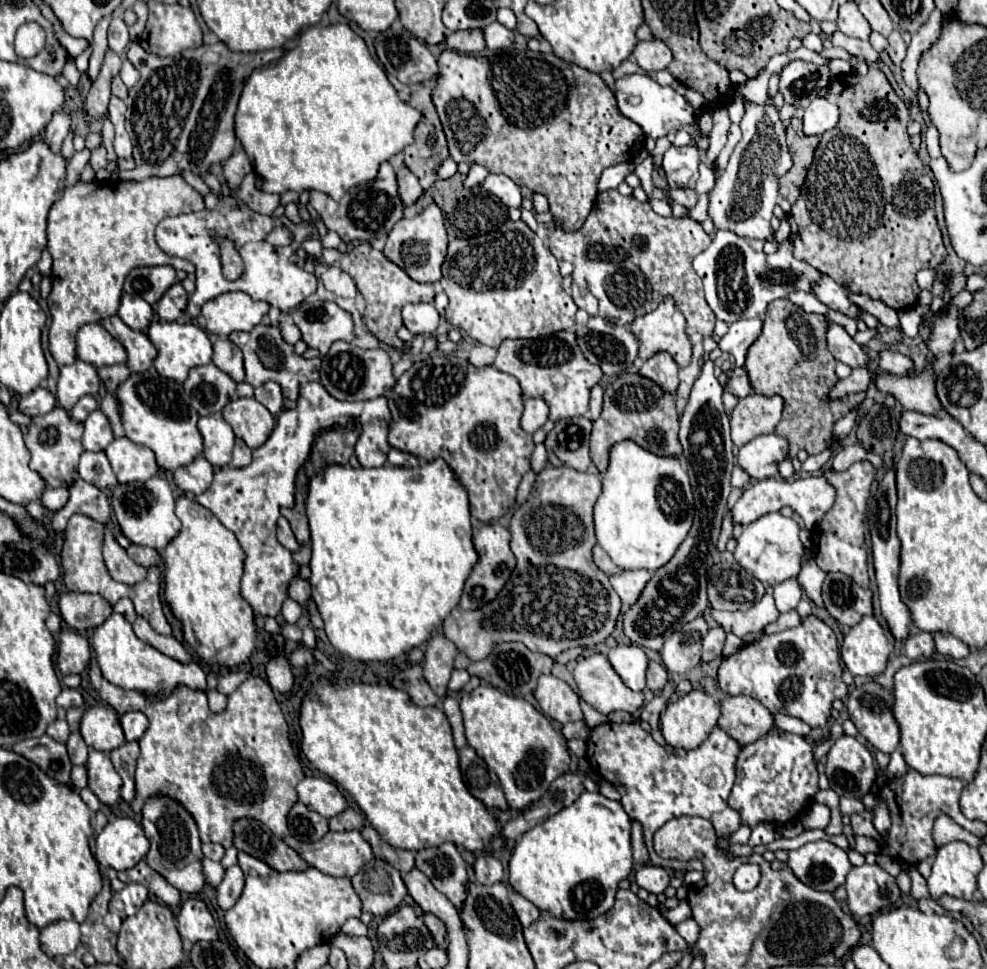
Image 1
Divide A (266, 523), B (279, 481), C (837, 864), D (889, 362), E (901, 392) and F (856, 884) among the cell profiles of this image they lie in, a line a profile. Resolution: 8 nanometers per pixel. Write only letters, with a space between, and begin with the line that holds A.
A B
C
D
E
F

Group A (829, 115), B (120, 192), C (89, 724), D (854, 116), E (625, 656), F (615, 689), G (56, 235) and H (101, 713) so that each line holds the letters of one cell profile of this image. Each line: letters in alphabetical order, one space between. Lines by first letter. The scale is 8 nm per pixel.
A
B G
C H
D
E
F

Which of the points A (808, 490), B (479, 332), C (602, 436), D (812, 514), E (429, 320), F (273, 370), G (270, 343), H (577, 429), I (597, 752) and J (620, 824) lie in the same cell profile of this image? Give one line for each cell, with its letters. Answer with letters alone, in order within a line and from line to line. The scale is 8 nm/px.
A D
B
C
E
F G
H
I
J

